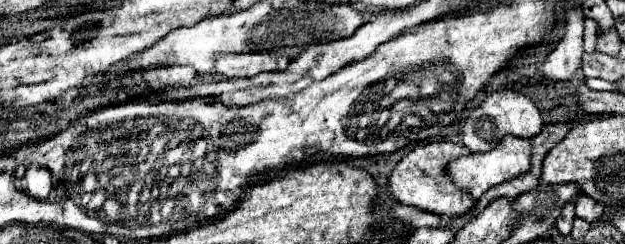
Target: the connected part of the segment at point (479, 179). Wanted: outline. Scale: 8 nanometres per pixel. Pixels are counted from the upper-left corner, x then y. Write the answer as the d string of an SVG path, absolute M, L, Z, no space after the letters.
M504 136L504 140L500 140L498 148L494 148L490 152L476 152L476 154L460 156L460 158L452 160L444 172L456 188L460 188L462 192L468 192L474 200L478 200L492 186L512 180L514 176L530 170L530 146L532 146L530 140Z

